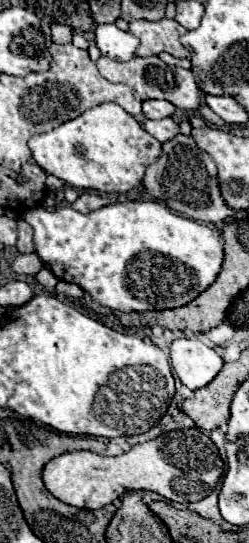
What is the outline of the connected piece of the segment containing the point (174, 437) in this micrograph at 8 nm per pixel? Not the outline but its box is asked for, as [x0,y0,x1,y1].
[44,428,224,510]

